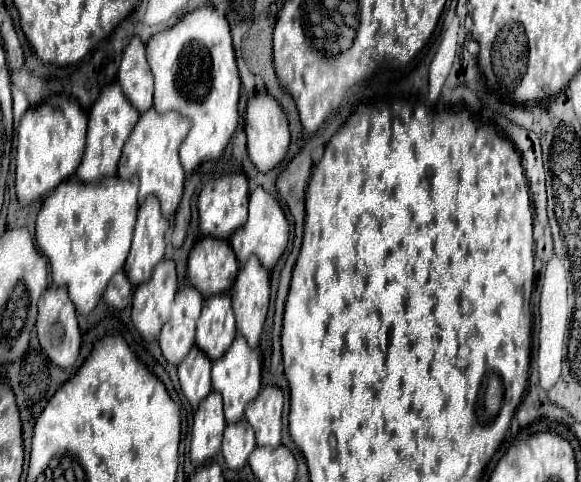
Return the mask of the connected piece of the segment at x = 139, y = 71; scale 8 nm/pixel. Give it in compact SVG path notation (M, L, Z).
M135 36L123 52L119 66L119 84L131 104L143 114L153 108L153 76L145 60L145 44Z

